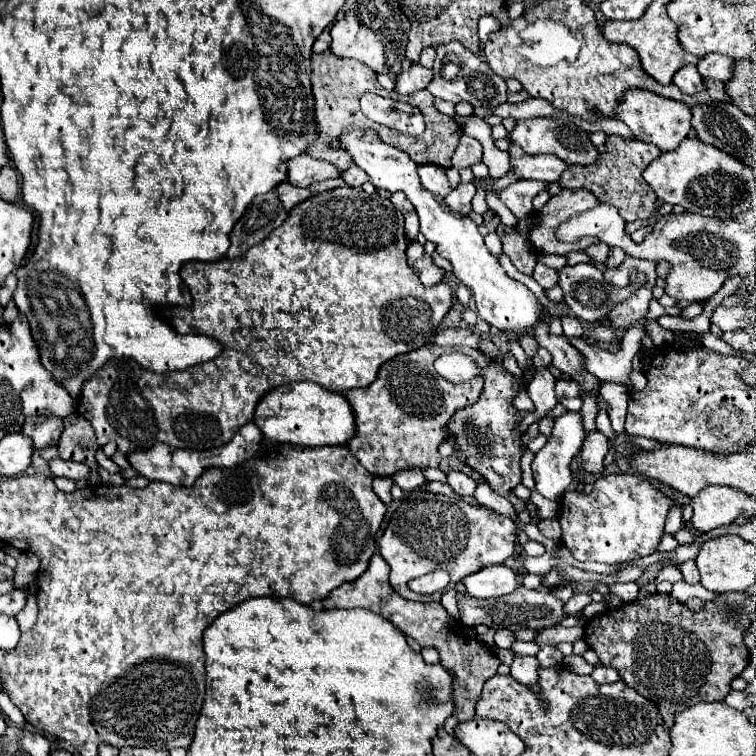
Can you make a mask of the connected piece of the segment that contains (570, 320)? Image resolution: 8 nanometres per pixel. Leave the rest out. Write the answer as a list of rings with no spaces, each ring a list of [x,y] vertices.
[[[559,316],[561,320],[561,326],[563,326],[563,334],[571,340],[571,338],[583,338],[585,336],[585,330],[583,330],[583,324],[581,320],[573,318],[573,316]]]

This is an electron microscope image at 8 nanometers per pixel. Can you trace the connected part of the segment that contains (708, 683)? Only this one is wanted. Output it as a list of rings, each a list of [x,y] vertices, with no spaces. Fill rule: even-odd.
[[[729,592],[715,602],[705,602],[705,608],[701,612],[689,610],[669,594],[653,594],[645,600],[629,602],[617,610],[607,610],[591,618],[585,626],[585,642],[591,650],[595,650],[603,666],[615,668],[627,686],[637,690],[647,700],[659,704],[665,726],[671,728],[675,716],[681,710],[687,710],[689,706],[705,700],[723,700],[731,692],[731,680],[735,676],[741,676],[751,660],[751,652],[743,640],[743,630],[753,622],[753,618],[755,606],[745,592]],[[731,606],[743,606],[743,614],[731,614]]]

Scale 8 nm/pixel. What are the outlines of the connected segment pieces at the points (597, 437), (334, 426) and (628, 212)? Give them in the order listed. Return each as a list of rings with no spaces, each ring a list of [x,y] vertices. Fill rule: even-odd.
[[[591,430],[583,438],[581,446],[581,468],[589,474],[601,474],[603,472],[603,458],[607,454],[607,436],[601,430]]]
[[[293,382],[271,390],[267,398],[257,404],[255,424],[271,442],[309,448],[345,444],[355,436],[355,412],[347,398],[339,392],[319,388],[313,382]]]
[[[617,134],[607,136],[605,148],[607,150],[591,166],[569,166],[567,172],[563,172],[559,186],[567,188],[567,190],[577,190],[577,188],[591,190],[599,198],[599,202],[617,206],[617,210],[621,212],[625,222],[649,218],[655,208],[657,196],[651,190],[651,186],[647,186],[647,182],[643,180],[641,174],[661,152],[653,144],[643,144],[639,140],[623,138]],[[642,212],[645,212],[645,215]]]

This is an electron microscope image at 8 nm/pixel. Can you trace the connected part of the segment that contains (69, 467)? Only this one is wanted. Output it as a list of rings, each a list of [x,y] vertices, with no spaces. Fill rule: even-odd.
[[[55,458],[51,462],[51,472],[53,472],[53,476],[65,476],[65,478],[71,478],[71,480],[87,476],[87,468],[85,466],[77,464],[73,460],[63,460],[63,458]]]

